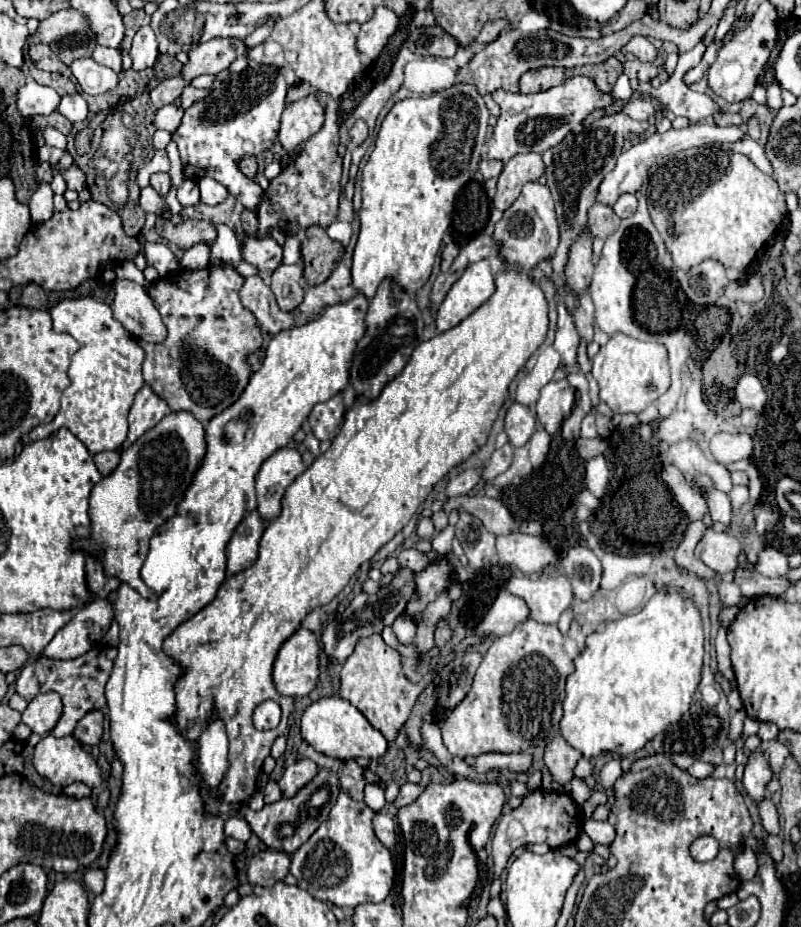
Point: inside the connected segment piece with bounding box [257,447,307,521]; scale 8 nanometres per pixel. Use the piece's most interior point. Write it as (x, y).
(275, 476)

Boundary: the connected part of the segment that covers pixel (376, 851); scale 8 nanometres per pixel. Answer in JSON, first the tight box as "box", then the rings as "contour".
{"box":[289,789,395,909],"contour":[[[341,789],[327,821],[291,855],[289,871],[297,879],[297,885],[315,899],[329,901],[337,907],[355,909],[361,903],[381,903],[393,887],[395,867],[389,849],[373,833],[373,815],[375,811],[365,801],[353,801]]]}

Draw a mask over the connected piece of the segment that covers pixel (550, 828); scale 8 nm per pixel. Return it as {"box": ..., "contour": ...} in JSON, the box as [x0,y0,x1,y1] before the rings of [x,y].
{"box":[493,789,583,877],"contour":[[[543,789],[531,791],[523,799],[523,805],[519,809],[505,813],[497,823],[497,831],[493,837],[493,861],[495,861],[493,871],[495,871],[495,875],[499,877],[503,873],[507,859],[521,845],[547,843],[551,849],[557,849],[567,843],[573,843],[581,833],[581,823],[583,823],[583,819],[581,819],[579,805],[565,793],[549,793]]]}

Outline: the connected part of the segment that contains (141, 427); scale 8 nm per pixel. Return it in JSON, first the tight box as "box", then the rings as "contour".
{"box":[123,385,169,449],"contour":[[[143,385],[135,395],[133,407],[129,411],[129,435],[123,443],[123,449],[135,443],[143,431],[155,427],[155,423],[159,423],[159,419],[163,419],[169,411],[169,405],[157,393],[149,385]]]}

